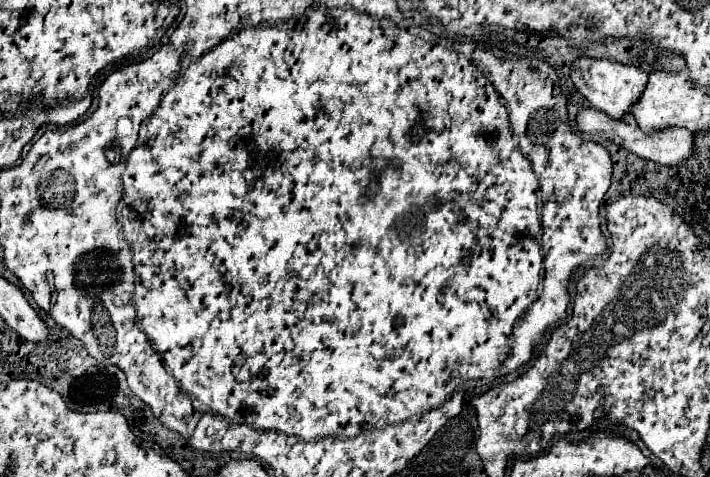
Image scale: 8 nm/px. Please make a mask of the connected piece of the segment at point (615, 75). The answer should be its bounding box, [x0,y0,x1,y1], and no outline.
[572,58,648,118]

